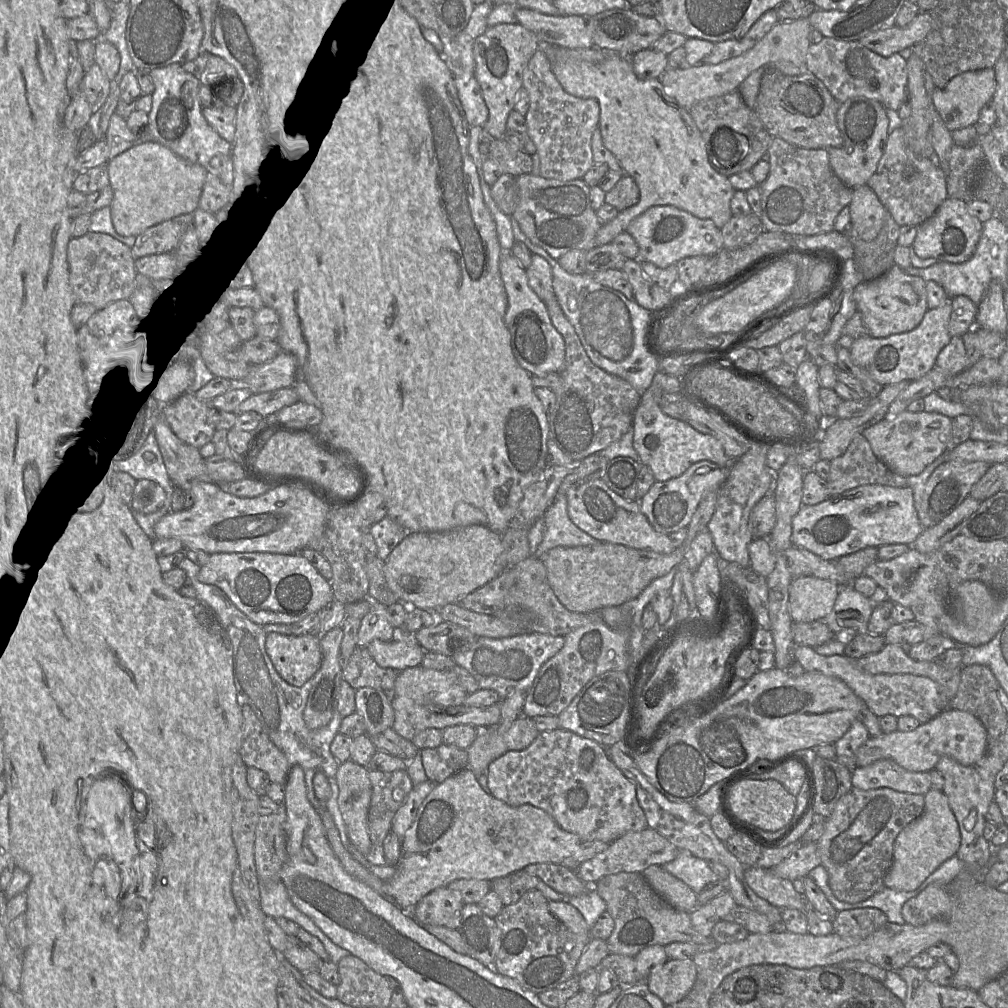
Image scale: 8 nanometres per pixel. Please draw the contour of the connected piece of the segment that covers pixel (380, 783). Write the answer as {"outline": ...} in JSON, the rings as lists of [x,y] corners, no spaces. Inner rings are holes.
{"outline":[[[368,769],[372,795],[367,817],[372,844],[382,845],[391,831],[393,818],[405,803],[414,784],[404,770],[380,771]]]}

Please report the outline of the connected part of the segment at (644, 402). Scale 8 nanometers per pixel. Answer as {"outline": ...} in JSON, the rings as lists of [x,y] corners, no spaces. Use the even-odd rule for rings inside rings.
{"outline":[[[657,371],[651,386],[642,394],[640,403],[634,413],[632,428],[633,446],[640,462],[653,472],[656,481],[667,481],[682,475],[688,468],[699,461],[710,461],[718,466],[731,466],[731,460],[725,453],[722,444],[713,436],[703,434],[686,421],[666,415],[660,408],[660,399],[665,393],[665,374]]]}

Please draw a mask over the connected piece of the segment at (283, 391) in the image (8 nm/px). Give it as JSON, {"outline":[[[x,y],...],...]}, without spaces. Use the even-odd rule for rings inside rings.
{"outline":[[[292,387],[281,388],[269,392],[253,394],[245,399],[234,411],[236,415],[254,411],[263,418],[274,416],[284,407],[300,401],[297,392]]]}

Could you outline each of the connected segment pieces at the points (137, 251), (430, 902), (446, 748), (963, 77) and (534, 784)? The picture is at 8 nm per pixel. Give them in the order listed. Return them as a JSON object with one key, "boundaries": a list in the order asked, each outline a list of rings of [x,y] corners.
{"boundaries":[[[[181,214],[147,228],[136,236],[132,247],[134,259],[175,251],[181,235],[191,223],[193,214]]],[[[444,886],[425,895],[409,913],[421,925],[438,925],[458,930],[464,905],[457,892]]],[[[442,743],[435,748],[424,748],[420,753],[427,778],[436,783],[443,782],[468,765],[467,750],[453,745]]],[[[993,68],[967,71],[953,77],[942,88],[935,86],[935,90],[932,93],[932,101],[947,129],[956,130],[974,126],[981,109],[991,102],[995,89],[996,80]]],[[[558,728],[552,731],[541,732],[526,749],[507,751],[489,764],[487,769],[487,777],[492,796],[505,802],[511,807],[531,804],[546,811],[553,817],[562,829],[578,835],[582,842],[600,840],[606,843],[612,843],[627,832],[641,831],[649,827],[644,811],[637,800],[636,787],[634,783],[631,782],[608,757],[607,749],[596,741],[579,736],[569,730]]]]}

